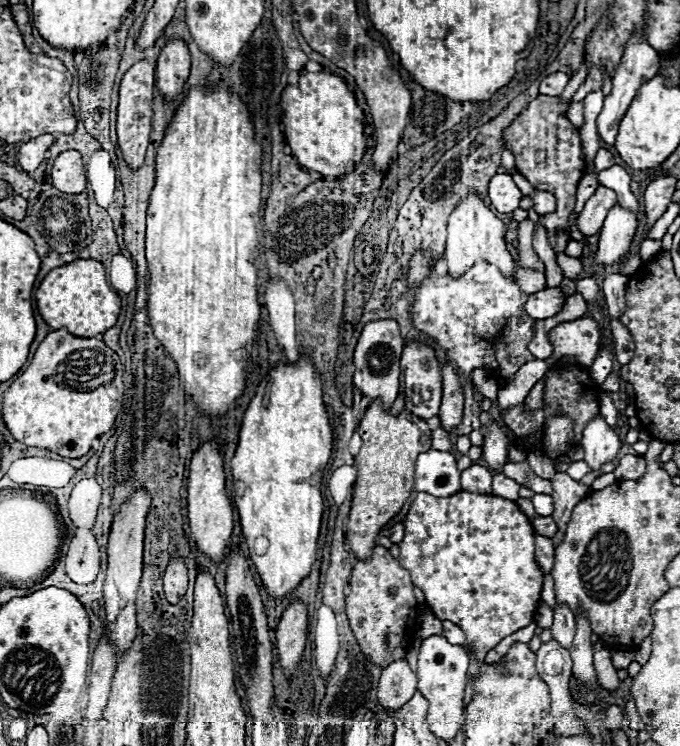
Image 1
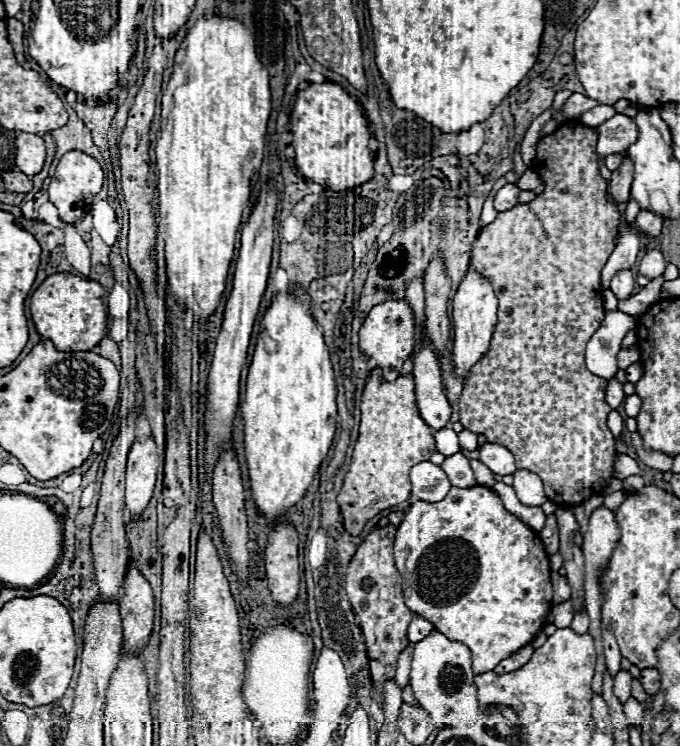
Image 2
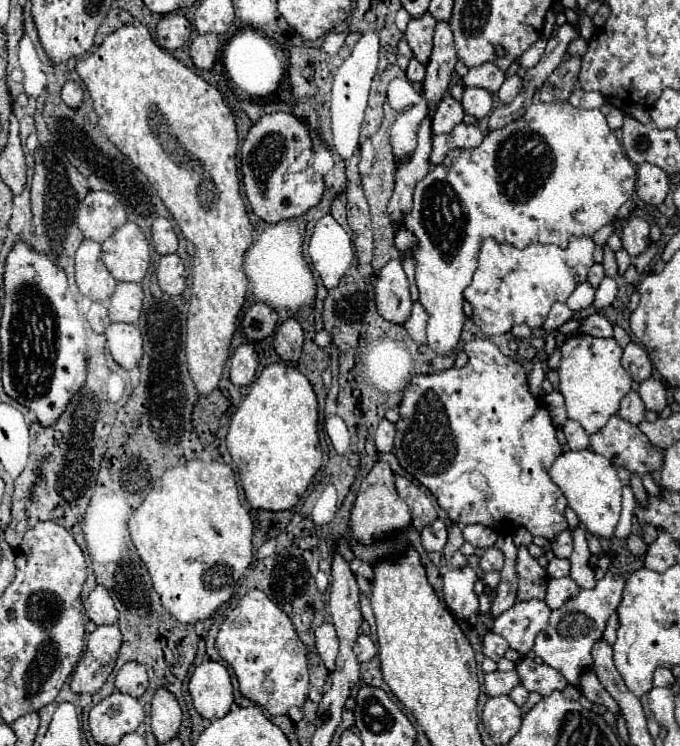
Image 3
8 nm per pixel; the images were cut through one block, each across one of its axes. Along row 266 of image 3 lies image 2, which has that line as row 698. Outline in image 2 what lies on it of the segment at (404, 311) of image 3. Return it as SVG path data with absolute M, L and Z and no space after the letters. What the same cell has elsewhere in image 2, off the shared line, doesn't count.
M390 678L384 682L384 712L388 722L396 722L402 706L402 688Z

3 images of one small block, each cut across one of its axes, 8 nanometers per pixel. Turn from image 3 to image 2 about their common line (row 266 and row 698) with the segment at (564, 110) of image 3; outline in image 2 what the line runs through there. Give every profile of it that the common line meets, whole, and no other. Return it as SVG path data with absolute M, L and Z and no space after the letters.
M432 632L424 640L420 640L414 648L412 658L412 672L410 672L410 686L418 700L418 706L428 712L430 720L434 722L434 729L446 726L456 726L470 718L478 716L478 700L476 700L476 686L472 672L470 650L456 640L448 640L440 632Z

